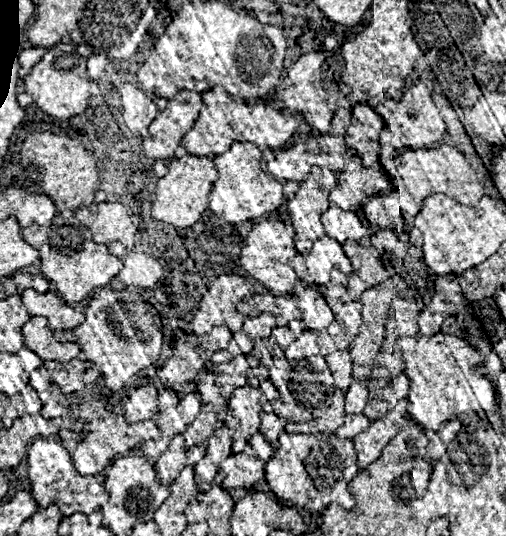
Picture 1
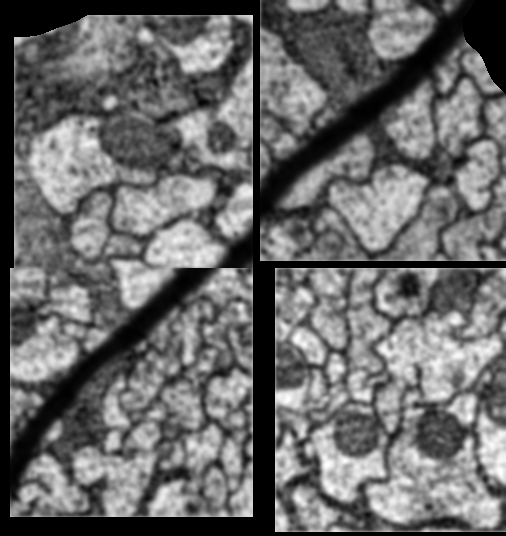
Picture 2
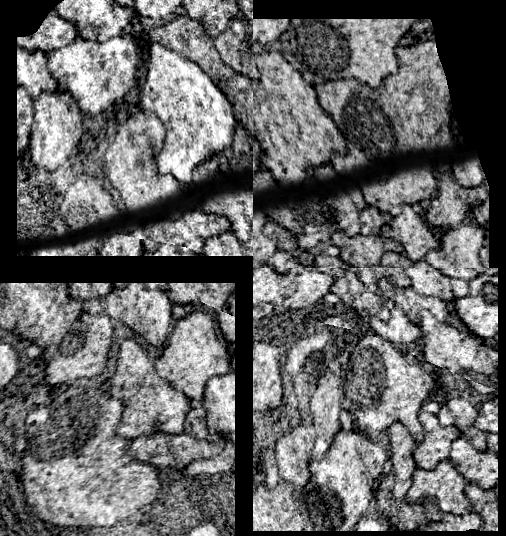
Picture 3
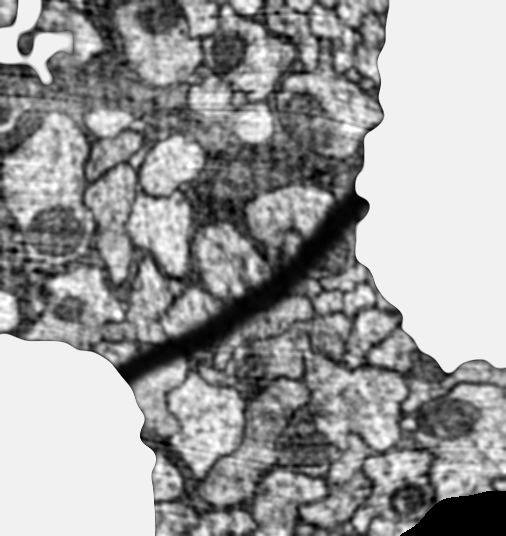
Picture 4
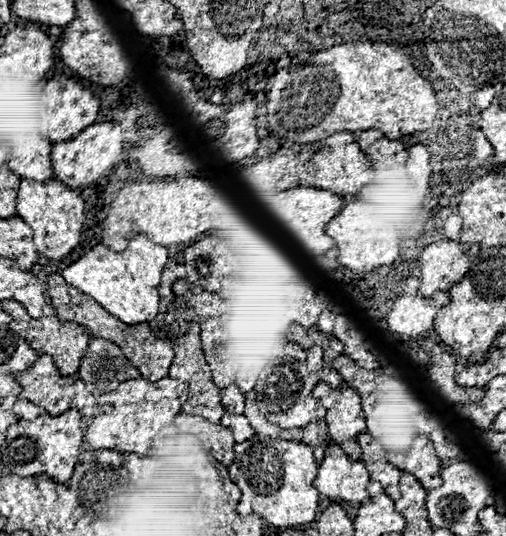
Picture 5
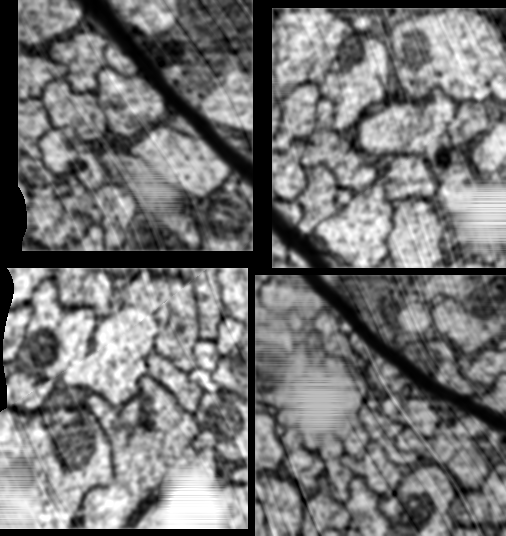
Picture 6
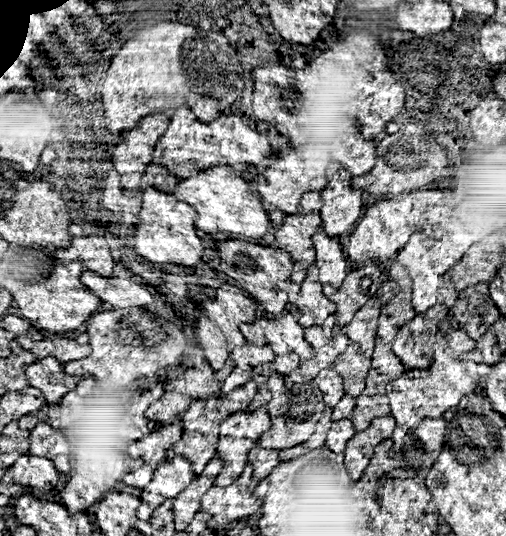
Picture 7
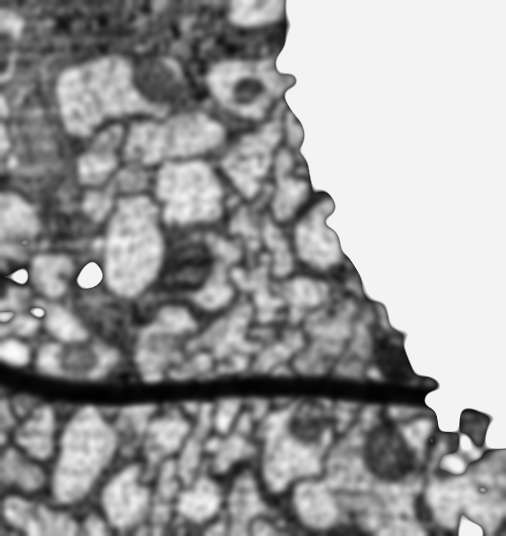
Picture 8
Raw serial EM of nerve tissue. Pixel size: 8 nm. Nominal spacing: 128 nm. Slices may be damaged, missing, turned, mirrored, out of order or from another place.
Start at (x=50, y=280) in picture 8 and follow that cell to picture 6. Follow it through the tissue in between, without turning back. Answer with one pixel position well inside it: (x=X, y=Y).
(x=454, y=280)

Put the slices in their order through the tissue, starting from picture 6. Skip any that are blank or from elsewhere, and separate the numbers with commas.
6, 1, 4, 5, 3, 7, 2, 8

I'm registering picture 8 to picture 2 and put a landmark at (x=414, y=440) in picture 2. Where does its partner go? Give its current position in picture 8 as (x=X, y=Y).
(x=361, y=443)

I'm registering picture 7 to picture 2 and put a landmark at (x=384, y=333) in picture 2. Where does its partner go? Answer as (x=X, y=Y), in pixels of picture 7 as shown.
(x=396, y=384)

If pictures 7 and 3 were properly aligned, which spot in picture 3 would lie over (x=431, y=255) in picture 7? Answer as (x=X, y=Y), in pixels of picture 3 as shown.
(x=182, y=126)

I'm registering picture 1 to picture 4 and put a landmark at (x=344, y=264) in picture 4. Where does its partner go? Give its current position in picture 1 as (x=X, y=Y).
(x=318, y=410)

